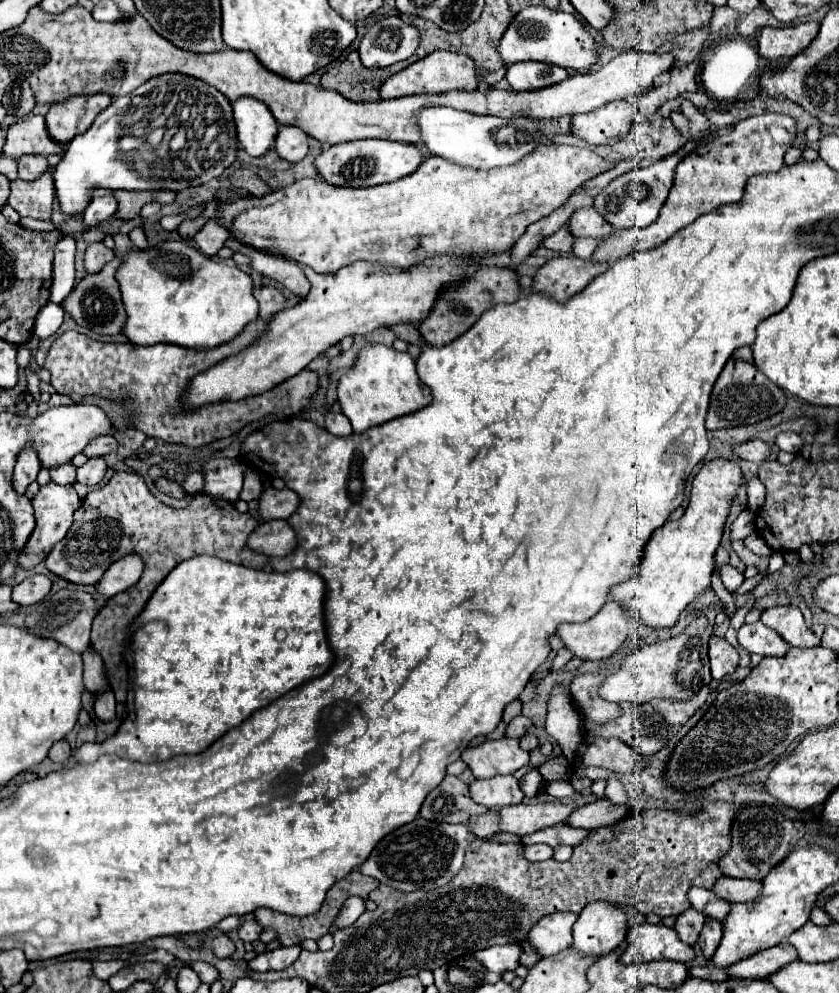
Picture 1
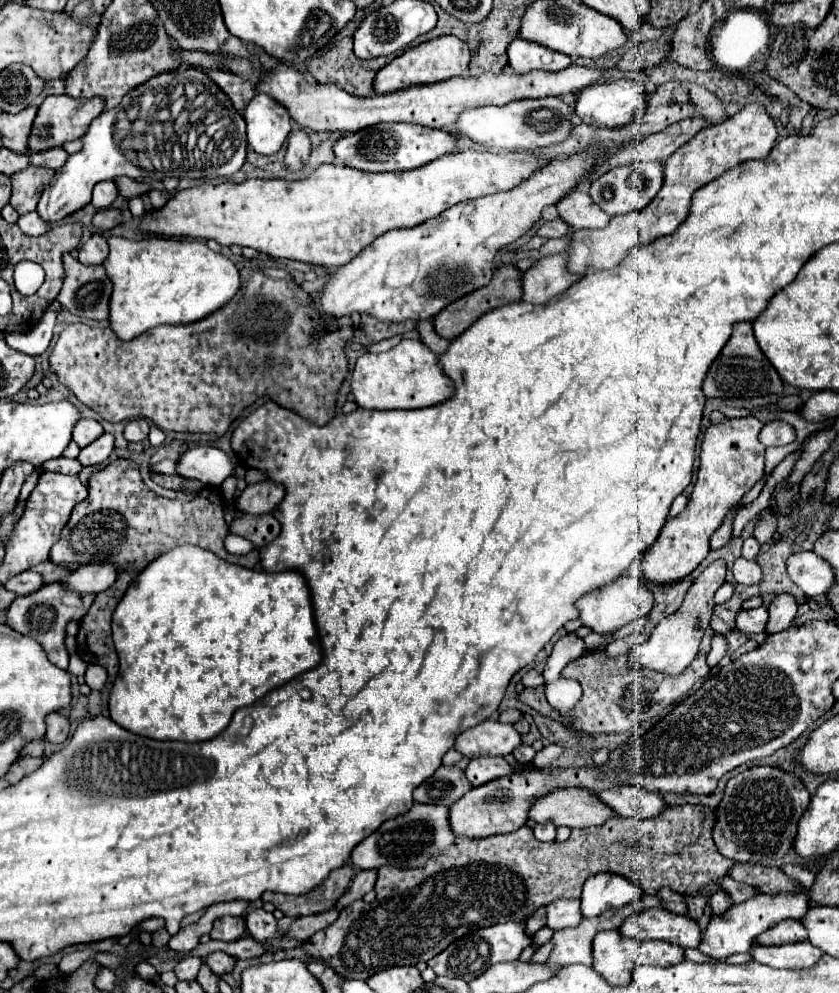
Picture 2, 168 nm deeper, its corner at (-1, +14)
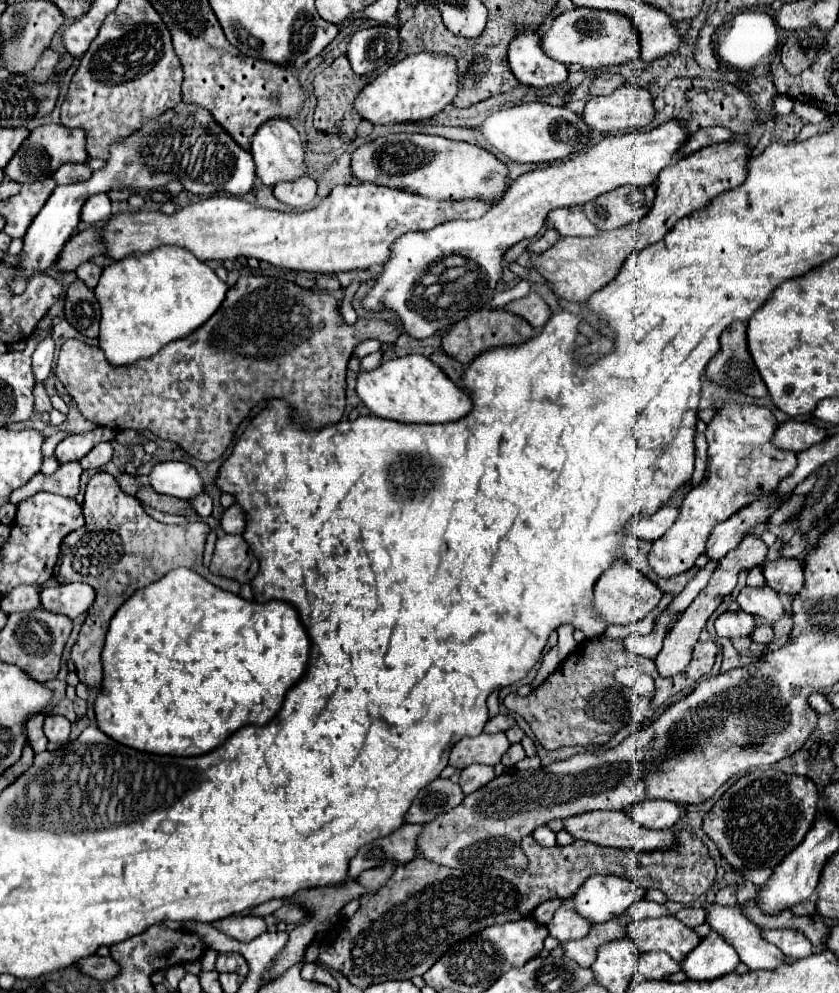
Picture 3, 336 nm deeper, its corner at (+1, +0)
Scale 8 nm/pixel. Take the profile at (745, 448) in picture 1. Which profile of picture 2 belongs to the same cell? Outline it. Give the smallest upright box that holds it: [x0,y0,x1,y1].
[758,421,796,447]

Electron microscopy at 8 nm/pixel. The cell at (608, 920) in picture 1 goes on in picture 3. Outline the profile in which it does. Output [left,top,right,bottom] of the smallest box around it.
[574,875,644,923]

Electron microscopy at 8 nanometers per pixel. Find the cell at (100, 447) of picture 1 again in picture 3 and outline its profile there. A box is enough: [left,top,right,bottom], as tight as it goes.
[54,427,116,463]

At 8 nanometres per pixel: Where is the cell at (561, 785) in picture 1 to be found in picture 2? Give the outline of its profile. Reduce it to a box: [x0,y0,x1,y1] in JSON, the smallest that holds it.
[534,745,564,771]

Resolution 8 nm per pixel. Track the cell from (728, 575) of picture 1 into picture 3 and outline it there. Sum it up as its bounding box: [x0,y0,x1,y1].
[736,585,786,621]

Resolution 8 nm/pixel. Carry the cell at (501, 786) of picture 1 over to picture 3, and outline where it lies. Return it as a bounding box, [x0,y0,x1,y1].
[460,765,496,795]

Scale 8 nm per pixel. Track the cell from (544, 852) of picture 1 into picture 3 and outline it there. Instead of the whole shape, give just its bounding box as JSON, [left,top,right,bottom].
[532,827,556,847]

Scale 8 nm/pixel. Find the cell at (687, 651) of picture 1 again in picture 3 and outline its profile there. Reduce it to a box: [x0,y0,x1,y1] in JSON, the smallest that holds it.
[656,535,768,677]

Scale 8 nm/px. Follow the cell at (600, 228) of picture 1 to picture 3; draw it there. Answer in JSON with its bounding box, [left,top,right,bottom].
[548,207,598,237]

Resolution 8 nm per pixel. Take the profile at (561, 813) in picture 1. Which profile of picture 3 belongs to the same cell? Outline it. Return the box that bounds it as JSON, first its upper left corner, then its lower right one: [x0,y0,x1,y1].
[564,811,678,851]

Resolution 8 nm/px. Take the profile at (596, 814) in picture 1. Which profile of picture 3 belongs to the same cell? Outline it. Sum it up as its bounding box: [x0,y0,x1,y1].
[628,801,686,829]

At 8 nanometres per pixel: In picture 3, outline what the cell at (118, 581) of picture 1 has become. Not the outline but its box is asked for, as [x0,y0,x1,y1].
[40,583,94,619]

